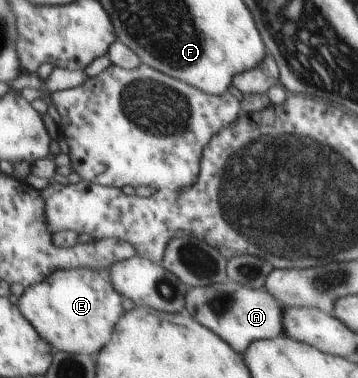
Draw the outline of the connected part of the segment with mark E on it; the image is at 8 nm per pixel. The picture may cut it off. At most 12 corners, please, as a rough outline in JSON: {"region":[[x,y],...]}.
{"region":[[56,270],[19,314],[52,353],[94,356],[121,315],[107,270]]}

